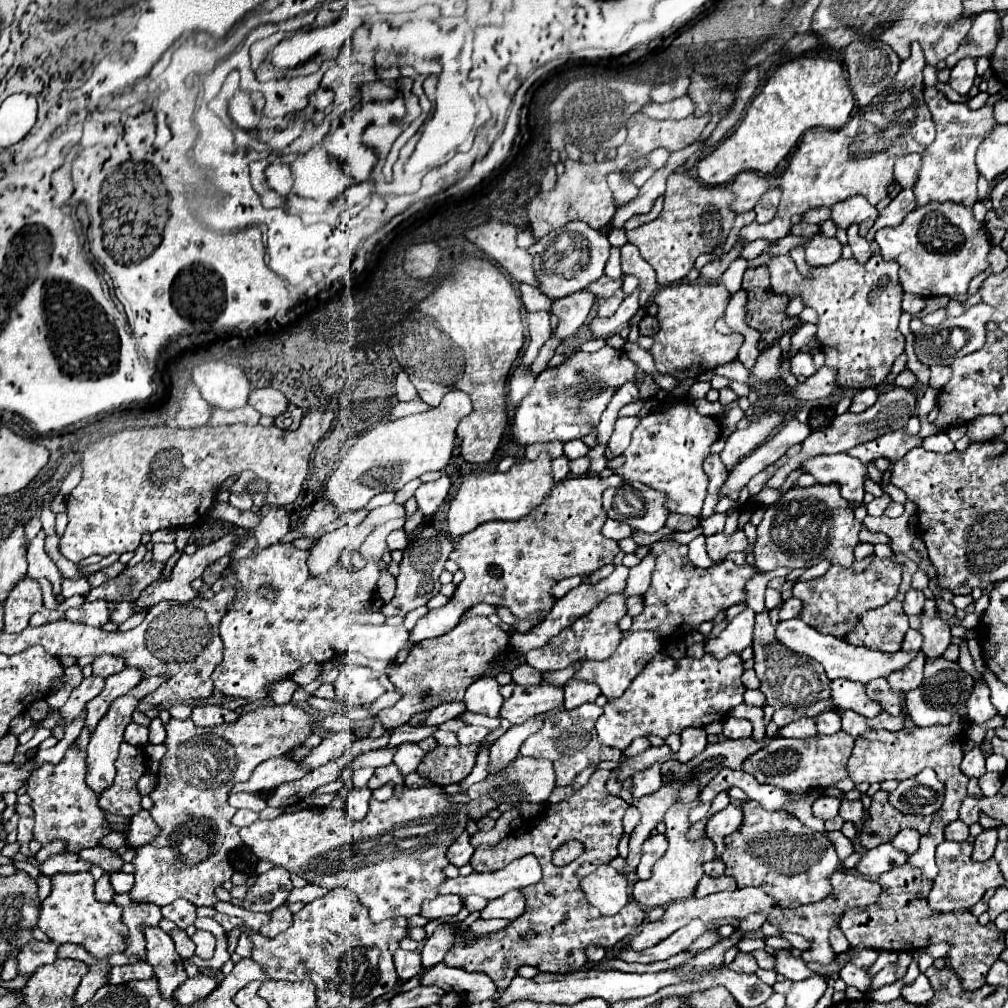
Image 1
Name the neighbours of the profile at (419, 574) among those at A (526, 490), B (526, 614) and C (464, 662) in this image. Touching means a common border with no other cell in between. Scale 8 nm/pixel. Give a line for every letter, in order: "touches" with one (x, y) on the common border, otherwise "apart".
A: touches (448, 535)
B: touches (451, 550)
C: apart

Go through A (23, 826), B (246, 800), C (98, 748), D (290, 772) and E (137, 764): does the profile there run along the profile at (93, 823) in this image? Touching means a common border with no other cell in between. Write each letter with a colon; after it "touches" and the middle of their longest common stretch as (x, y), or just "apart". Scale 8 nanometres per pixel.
A: touches (33, 827)
B: apart
C: touches (86, 776)
D: apart
E: touches (98, 804)

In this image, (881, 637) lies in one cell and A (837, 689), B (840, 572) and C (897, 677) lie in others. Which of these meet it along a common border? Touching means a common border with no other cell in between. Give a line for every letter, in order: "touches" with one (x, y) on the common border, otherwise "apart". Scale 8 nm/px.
A: apart
B: touches (883, 604)
C: apart

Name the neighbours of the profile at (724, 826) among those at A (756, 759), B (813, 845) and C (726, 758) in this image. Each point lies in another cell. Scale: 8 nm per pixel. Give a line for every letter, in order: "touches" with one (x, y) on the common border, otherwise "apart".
A: apart
B: touches (733, 833)
C: apart

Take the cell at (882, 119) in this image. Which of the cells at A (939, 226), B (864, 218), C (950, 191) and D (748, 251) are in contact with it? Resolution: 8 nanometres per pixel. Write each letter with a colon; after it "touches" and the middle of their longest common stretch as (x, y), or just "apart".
A: apart
B: touches (853, 196)
C: touches (932, 120)
D: touches (757, 239)

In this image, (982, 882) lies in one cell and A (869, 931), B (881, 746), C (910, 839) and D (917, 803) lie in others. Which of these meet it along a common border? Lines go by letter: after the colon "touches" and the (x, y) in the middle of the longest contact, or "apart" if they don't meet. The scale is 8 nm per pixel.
A: touches (939, 910)
B: touches (935, 859)
C: apart
D: apart

